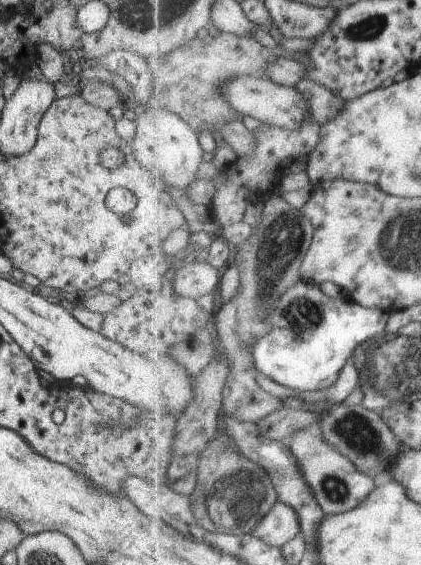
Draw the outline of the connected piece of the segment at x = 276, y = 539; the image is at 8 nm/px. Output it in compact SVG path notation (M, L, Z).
M279 501L251 534L260 537L268 545L283 547L300 532L300 517L296 509L290 507L288 503Z

